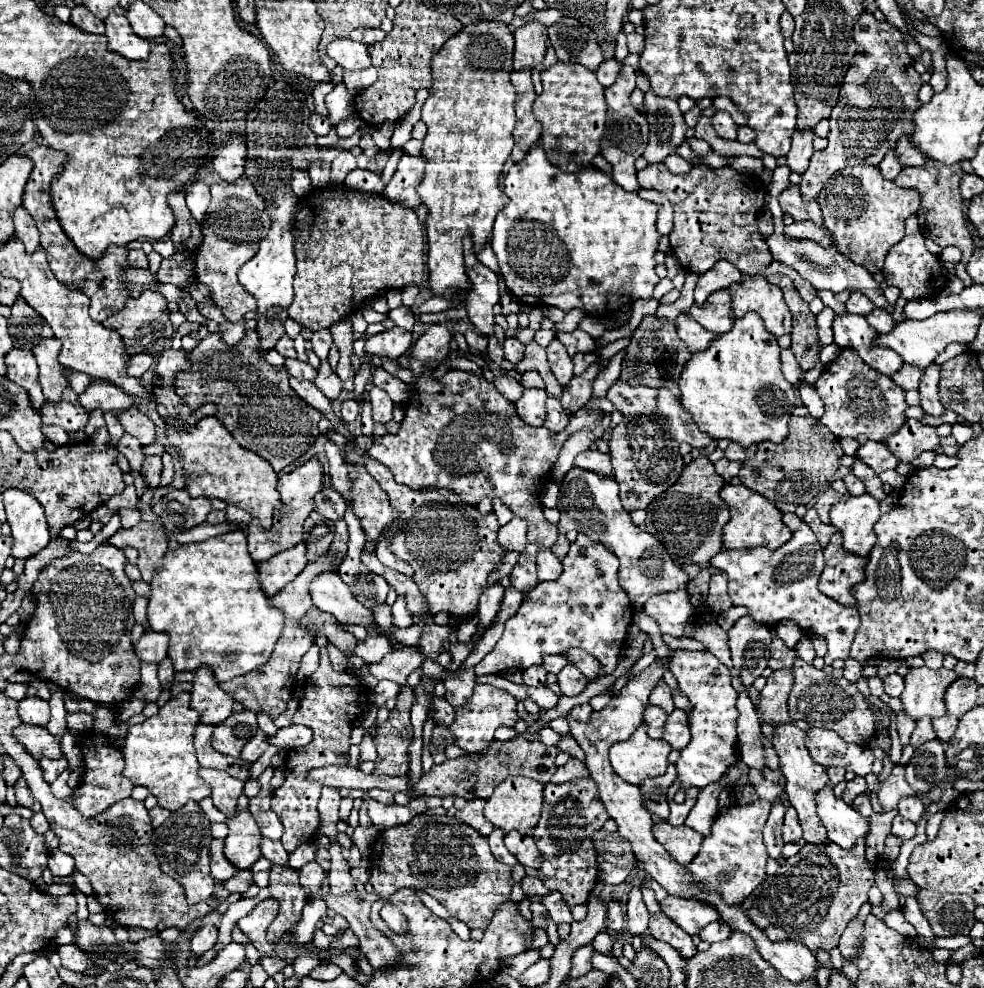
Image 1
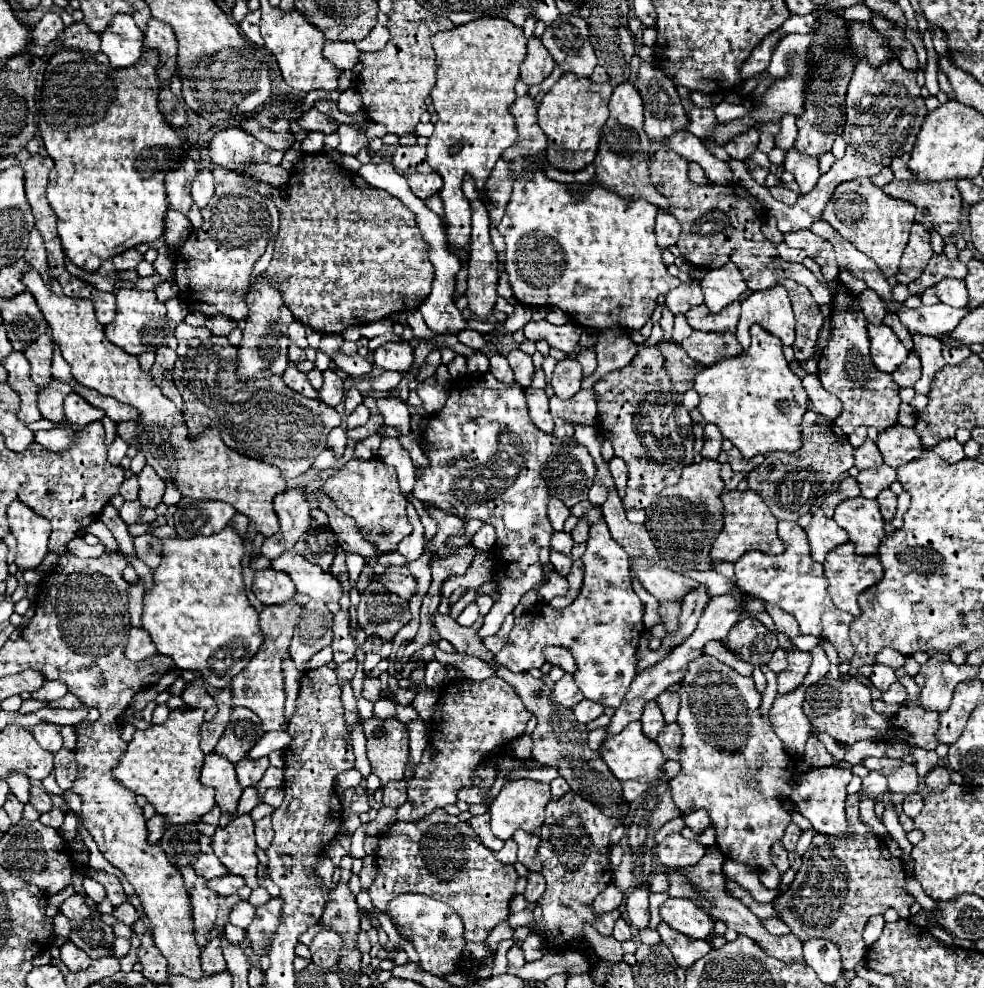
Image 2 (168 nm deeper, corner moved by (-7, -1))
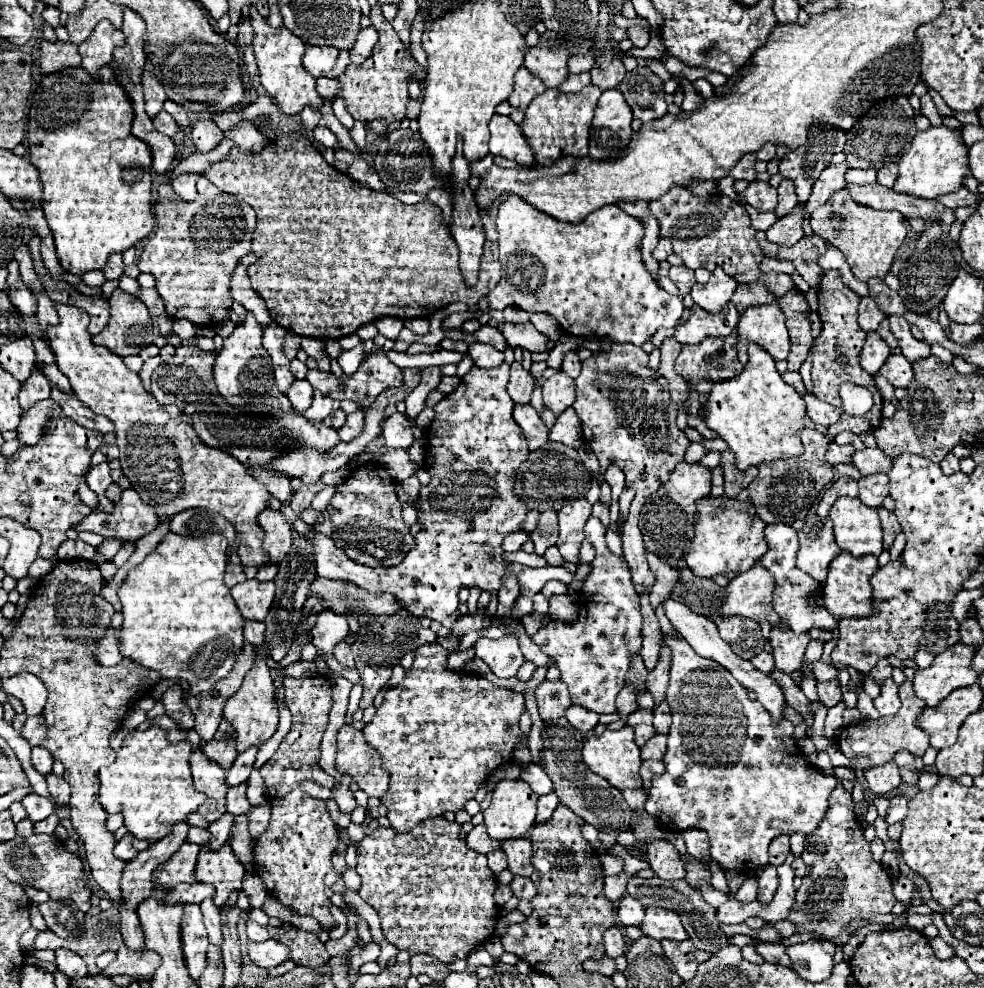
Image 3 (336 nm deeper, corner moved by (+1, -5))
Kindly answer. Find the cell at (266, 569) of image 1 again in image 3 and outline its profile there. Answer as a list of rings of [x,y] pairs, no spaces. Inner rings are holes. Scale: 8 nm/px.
[[[246,580],[242,584],[236,584],[230,594],[242,612],[244,620],[264,620],[272,600],[274,600],[274,582],[256,582],[256,580]]]

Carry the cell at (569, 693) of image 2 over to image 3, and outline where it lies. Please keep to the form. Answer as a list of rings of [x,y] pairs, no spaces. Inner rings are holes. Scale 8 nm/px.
[[[544,680],[536,688],[534,696],[536,696],[536,704],[538,704],[538,712],[540,712],[542,722],[558,720],[560,716],[564,716],[564,710],[568,706],[572,706],[570,696],[568,696],[568,688],[562,680],[558,680],[558,682]]]

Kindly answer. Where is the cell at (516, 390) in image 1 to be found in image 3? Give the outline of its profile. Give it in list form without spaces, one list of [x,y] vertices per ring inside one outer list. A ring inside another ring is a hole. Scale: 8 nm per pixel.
[[[472,342],[468,346],[468,356],[474,360],[478,368],[496,368],[504,362],[504,352],[498,352],[496,348],[490,348],[482,342]]]

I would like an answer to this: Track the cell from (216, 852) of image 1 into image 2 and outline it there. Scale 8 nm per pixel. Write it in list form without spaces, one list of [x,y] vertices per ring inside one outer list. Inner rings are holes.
[[[202,836],[200,838],[200,854],[192,860],[192,864],[194,864],[196,872],[202,874],[206,880],[212,880],[212,878],[218,878],[218,876],[228,874],[228,870],[218,860],[218,856],[214,856],[212,842],[208,836]]]

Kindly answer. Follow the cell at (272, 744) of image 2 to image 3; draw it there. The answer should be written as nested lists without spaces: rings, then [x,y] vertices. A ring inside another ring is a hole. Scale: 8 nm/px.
[[[248,748],[246,752],[238,754],[236,762],[232,764],[232,768],[230,768],[228,774],[226,774],[226,784],[228,784],[228,788],[238,786],[238,784],[242,784],[242,782],[248,780],[250,772],[252,772],[252,768],[254,768],[256,752],[258,752],[258,748]]]

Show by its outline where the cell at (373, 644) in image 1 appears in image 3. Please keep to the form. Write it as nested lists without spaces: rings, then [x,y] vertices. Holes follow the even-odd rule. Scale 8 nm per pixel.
[[[324,610],[324,612],[320,612],[320,616],[308,636],[316,648],[332,654],[334,646],[342,638],[348,636],[348,620],[346,616],[338,616],[330,610]]]

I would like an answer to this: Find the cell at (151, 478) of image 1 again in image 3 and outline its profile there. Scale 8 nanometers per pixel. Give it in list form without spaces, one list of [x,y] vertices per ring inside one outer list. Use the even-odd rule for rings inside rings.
[[[124,490],[118,504],[114,504],[114,510],[110,514],[106,512],[92,512],[88,518],[84,518],[74,526],[74,530],[86,530],[100,534],[104,538],[118,538],[124,542],[136,542],[142,536],[150,534],[158,524],[158,518],[154,516],[154,508],[148,508],[148,504],[142,504],[138,500],[138,494]]]

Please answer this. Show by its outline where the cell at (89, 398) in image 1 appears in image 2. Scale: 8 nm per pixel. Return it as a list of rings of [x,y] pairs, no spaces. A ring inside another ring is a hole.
[[[70,392],[64,400],[64,412],[66,412],[66,424],[72,424],[76,428],[84,428],[90,422],[96,422],[104,416],[100,408],[94,408],[90,402],[86,402],[76,392]]]

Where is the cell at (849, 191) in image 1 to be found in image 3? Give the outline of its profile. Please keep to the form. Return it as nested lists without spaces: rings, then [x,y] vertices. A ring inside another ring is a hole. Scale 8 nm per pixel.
[[[846,190],[836,192],[826,204],[816,208],[810,216],[814,234],[844,252],[854,276],[862,282],[870,278],[884,278],[890,272],[894,256],[906,238],[906,218],[900,212],[882,212],[854,204]]]

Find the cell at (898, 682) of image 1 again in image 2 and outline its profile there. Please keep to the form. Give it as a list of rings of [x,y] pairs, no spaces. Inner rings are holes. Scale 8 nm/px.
[[[894,682],[884,694],[882,700],[888,704],[902,704],[906,700],[906,688],[900,682]]]

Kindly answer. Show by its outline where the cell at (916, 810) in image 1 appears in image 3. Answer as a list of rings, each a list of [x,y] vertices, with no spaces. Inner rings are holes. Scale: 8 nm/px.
[[[892,796],[890,798],[890,808],[888,814],[884,816],[886,824],[894,824],[894,822],[902,822],[906,818],[906,810],[908,810],[908,800],[904,796]]]

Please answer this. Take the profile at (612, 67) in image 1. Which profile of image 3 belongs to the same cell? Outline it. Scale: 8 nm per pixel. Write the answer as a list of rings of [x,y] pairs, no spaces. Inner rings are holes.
[[[574,74],[574,76],[568,76],[558,86],[558,90],[562,90],[562,92],[578,92],[578,90],[582,90],[588,84],[590,84],[590,76],[588,74]]]

